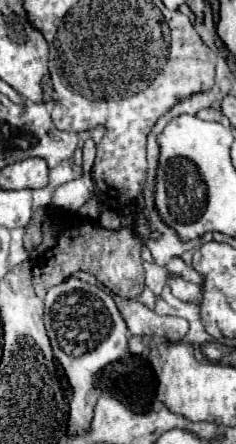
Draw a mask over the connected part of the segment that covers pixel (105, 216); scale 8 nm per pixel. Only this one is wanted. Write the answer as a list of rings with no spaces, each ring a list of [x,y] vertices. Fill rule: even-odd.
[[[112,209],[102,211],[98,223],[100,223],[102,227],[106,227],[106,229],[120,229],[120,217],[118,217],[118,213],[112,211]]]

